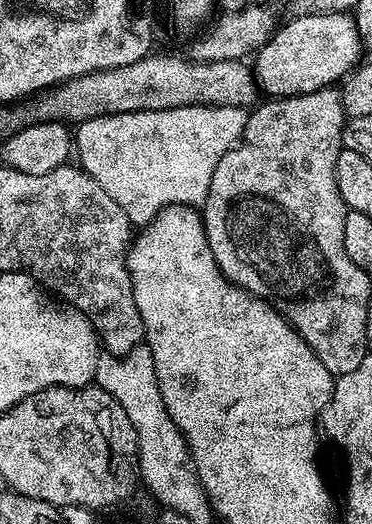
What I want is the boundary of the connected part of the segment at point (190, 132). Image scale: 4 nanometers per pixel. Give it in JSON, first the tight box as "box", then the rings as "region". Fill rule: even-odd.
{"box":[74,104,248,226],"region":[[[183,104],[177,108],[115,112],[83,121],[74,132],[74,152],[77,157],[80,155],[79,167],[88,172],[90,178],[94,178],[94,182],[122,206],[122,210],[126,210],[128,221],[133,226],[143,226],[171,204],[203,205],[220,154],[237,144],[247,121],[248,112],[244,108],[217,104]]]}

